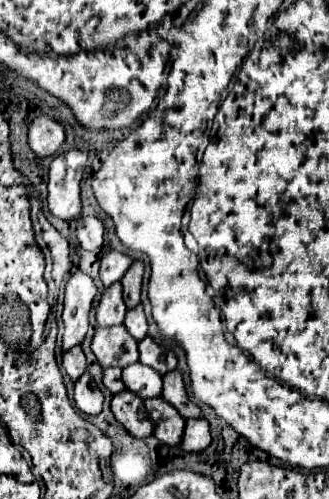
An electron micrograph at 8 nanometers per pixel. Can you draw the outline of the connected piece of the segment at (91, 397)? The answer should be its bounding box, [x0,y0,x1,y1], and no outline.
[75,373,103,415]

